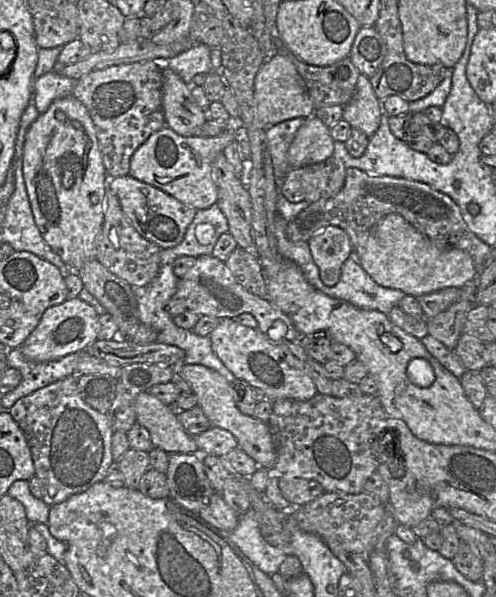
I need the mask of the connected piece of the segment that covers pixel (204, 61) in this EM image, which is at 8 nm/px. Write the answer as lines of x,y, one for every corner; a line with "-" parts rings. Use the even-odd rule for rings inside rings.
195,44
175,57
163,61
162,66
177,72
186,84
192,86
195,75
213,72
210,50
207,45

